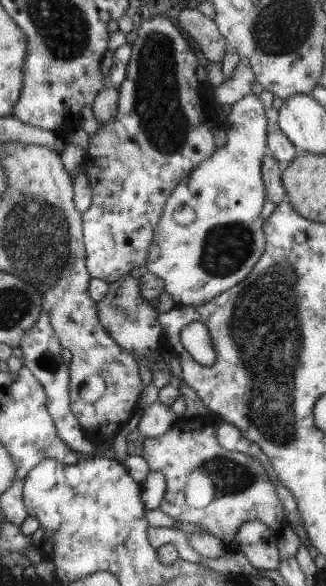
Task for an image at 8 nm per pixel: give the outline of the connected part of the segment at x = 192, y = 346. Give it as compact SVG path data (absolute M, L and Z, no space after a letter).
M190 323L190 326L181 329L179 339L192 361L203 367L211 367L215 363L215 350L205 326Z

